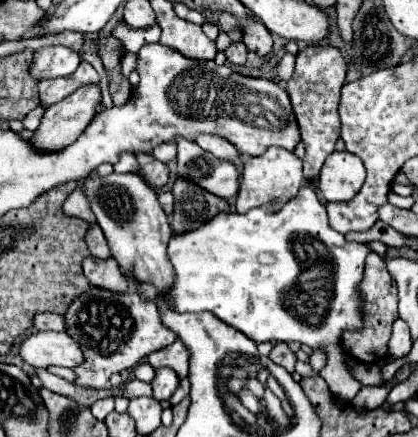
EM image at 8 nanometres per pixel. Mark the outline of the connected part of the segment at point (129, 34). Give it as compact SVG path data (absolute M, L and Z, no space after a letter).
M119 20L111 32L115 38L119 38L123 42L123 46L129 50L129 52L137 52L141 46L145 44L151 44L151 42L159 42L159 34L161 34L161 28L157 26L157 22L153 26L147 26L147 28L133 28L129 26L125 20Z

